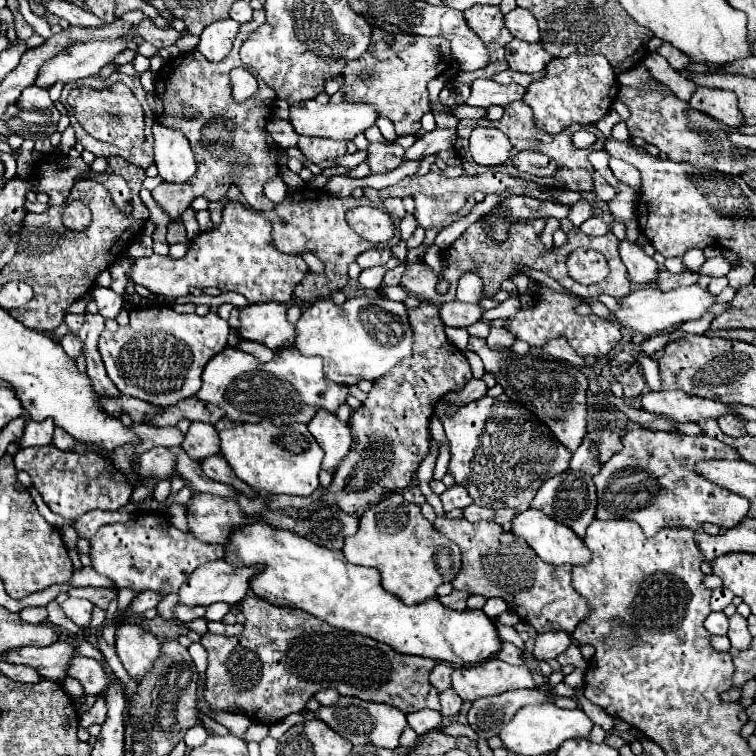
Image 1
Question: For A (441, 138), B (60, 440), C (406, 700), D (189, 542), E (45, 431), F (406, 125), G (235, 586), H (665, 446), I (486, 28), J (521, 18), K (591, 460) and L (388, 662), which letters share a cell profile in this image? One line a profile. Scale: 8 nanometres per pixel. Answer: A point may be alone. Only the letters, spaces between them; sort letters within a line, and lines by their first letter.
A
B
C L
D
E
F
G
H
I
J
K

